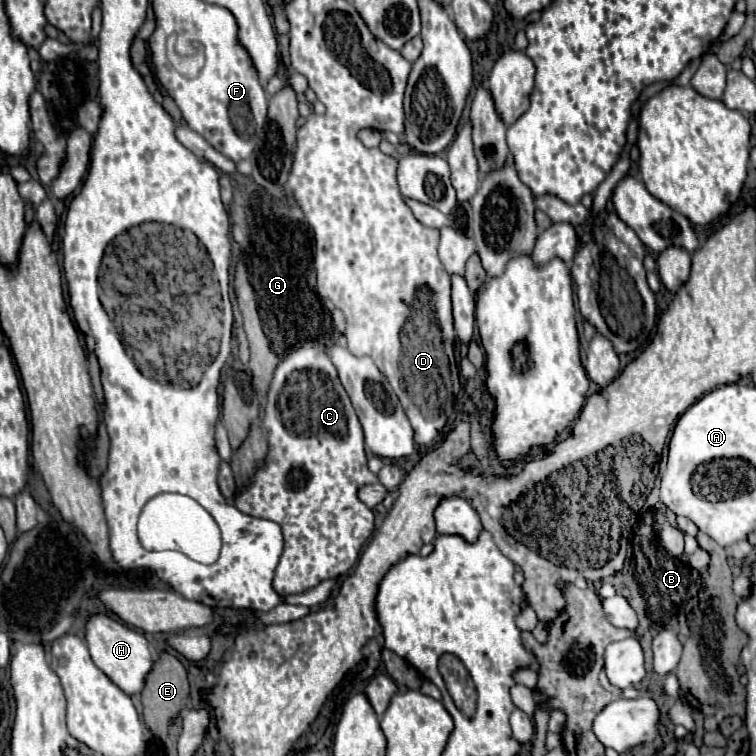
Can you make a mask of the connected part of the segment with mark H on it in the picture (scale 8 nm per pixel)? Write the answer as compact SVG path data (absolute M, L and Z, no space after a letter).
M94 616L86 624L86 642L90 648L90 656L94 664L128 696L136 696L142 692L142 686L146 684L146 674L150 674L154 662L150 656L150 644L144 638L144 634L128 628L120 620L114 620L110 616Z

